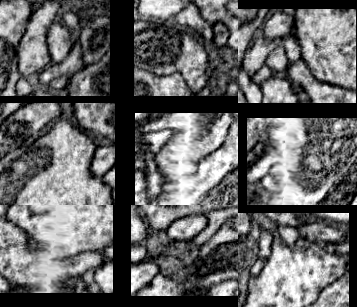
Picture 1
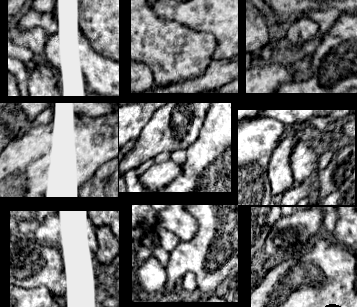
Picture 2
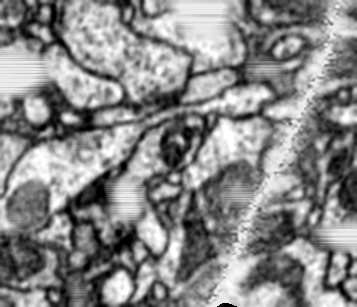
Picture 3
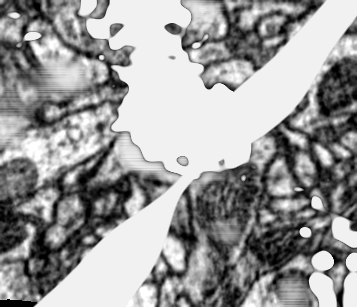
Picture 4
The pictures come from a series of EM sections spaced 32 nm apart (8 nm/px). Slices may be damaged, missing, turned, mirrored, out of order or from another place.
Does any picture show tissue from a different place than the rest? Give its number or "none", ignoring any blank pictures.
none

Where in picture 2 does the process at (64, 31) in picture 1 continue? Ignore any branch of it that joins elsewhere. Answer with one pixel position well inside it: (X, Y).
(305, 163)

